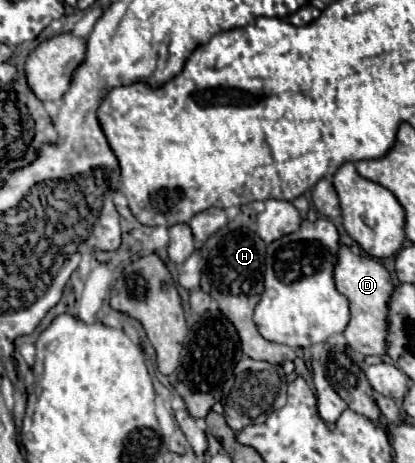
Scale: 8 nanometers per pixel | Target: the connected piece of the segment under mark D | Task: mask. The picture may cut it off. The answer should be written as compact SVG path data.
M341 246L337 252L337 268L335 268L335 284L337 290L347 296L351 306L351 320L345 330L345 338L349 346L361 354L375 354L385 356L387 354L387 336L389 336L389 296L393 294L395 286L391 282L389 272L381 266L379 260L357 256L347 246Z

